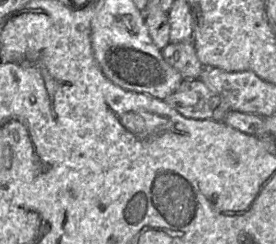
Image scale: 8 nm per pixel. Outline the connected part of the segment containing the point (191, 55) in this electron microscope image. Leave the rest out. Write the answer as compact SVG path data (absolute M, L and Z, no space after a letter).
M193 41L169 43L161 51L164 60L184 79L199 78L205 66L200 62Z

